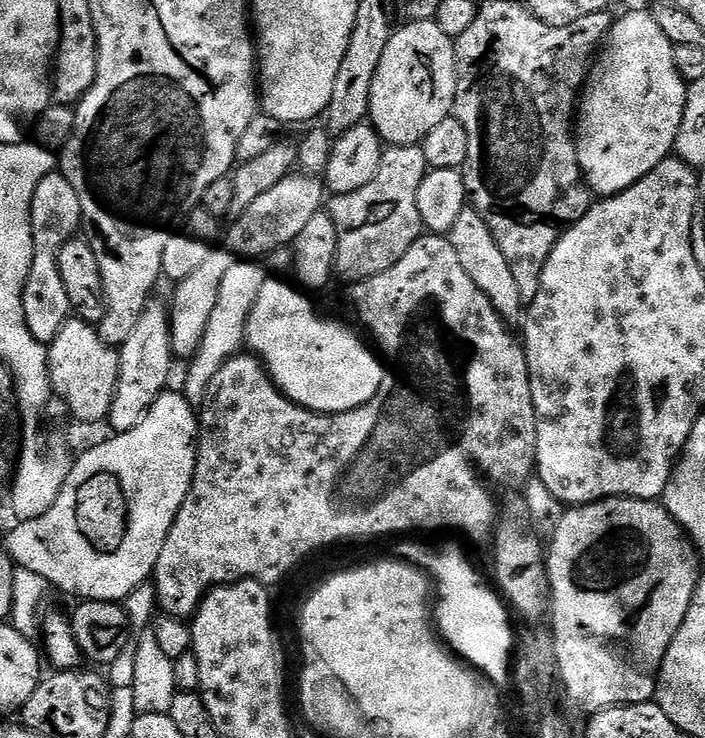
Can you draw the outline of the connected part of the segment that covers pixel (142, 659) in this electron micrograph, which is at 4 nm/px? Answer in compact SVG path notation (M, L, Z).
M151 583L142 584L133 590L122 603L133 629L144 628L144 630L141 632L137 644L135 641L136 652L129 650L118 654L118 658L114 658L114 662L107 665L106 679L113 689L118 687L132 688L134 706L138 714L141 712L169 713L178 689L175 684L174 661L159 649L158 638L155 637L154 630L149 626L158 612L155 587Z

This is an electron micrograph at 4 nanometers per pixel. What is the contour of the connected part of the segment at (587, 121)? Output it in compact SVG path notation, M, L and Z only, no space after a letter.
M651 11L628 12L621 20L619 17L613 23L602 47L599 49L598 55L595 57L594 63L591 65L588 78L584 82L578 101L578 115L574 120L576 153L578 154L580 169L584 172L584 181L587 182L589 188L592 189L597 197L617 196L622 190L634 186L634 182L646 178L646 174L650 174L663 160L667 160L673 155L676 139L678 138L678 130L682 126L682 118L686 110L688 90L689 85L678 74L678 66L674 66L674 50L672 49L670 38L666 38L666 34L662 34L662 30L658 27L658 22L654 22Z

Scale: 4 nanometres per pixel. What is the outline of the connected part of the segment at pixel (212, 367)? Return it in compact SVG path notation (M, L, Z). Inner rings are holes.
M238 262L230 266L230 270L226 270L226 278L222 278L222 286L218 290L218 302L214 306L214 314L210 314L202 346L187 361L188 377L184 380L182 392L193 402L203 401L210 382L214 382L214 374L218 374L224 363L245 347L250 310L258 298L258 290L262 290L266 279L266 273L256 264L259 263Z

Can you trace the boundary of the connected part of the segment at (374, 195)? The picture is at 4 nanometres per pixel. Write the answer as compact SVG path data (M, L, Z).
M388 146L384 149L384 161L380 163L380 169L374 182L362 186L362 190L354 190L354 194L332 196L327 201L326 211L331 216L340 235L334 269L339 279L341 276L342 279L348 280L347 282L369 280L374 274L382 274L382 270L390 270L390 266L394 266L394 262L398 262L398 258L402 258L406 250L414 246L414 242L422 234L424 228L422 218L418 214L416 191L418 186L422 186L422 178L429 170L423 147Z

